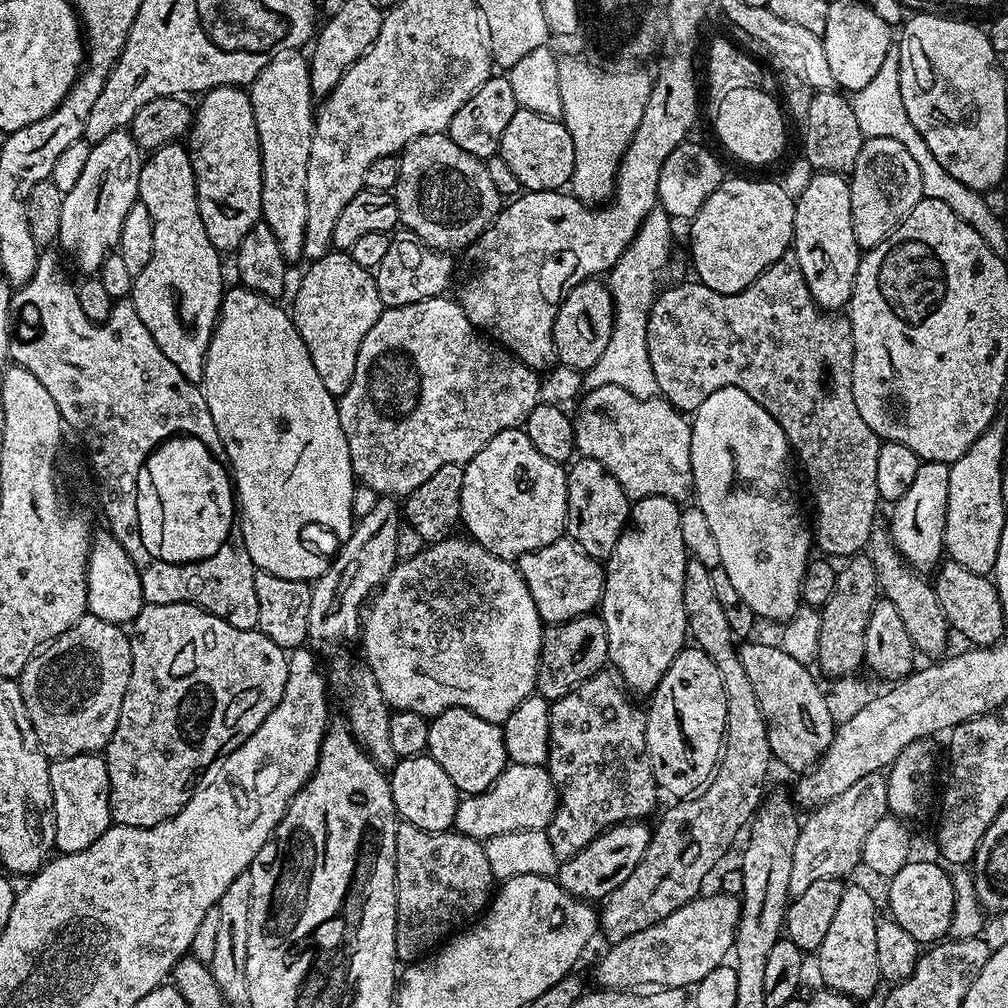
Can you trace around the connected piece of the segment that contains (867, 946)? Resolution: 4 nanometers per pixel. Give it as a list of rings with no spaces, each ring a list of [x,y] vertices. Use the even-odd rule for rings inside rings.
[[[845,887],[842,902],[838,902],[838,910],[830,921],[830,930],[826,930],[826,938],[822,938],[822,946],[814,956],[817,966],[820,967],[820,976],[824,979],[825,989],[863,1002],[867,996],[875,994],[876,987],[881,987],[874,935],[877,919],[875,898],[864,888]]]

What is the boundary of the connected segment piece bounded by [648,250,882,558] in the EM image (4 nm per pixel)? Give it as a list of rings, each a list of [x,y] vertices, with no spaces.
[[[789,250],[785,252],[782,258],[778,258],[774,263],[772,263],[767,270],[762,274],[758,274],[758,278],[754,278],[754,282],[750,282],[750,286],[746,286],[741,292],[735,292],[734,294],[722,294],[718,290],[710,290],[710,286],[701,284],[697,280],[690,280],[684,284],[676,284],[673,288],[665,287],[663,291],[659,293],[656,297],[656,301],[652,303],[652,308],[648,312],[648,353],[650,354],[650,366],[654,370],[654,378],[658,382],[658,393],[663,399],[667,400],[669,404],[672,404],[685,414],[695,413],[698,406],[702,406],[702,402],[706,402],[706,398],[710,398],[710,394],[714,394],[714,390],[722,390],[726,386],[738,386],[738,390],[746,390],[746,394],[750,394],[750,398],[754,398],[754,402],[758,402],[758,406],[762,406],[762,410],[766,410],[766,414],[770,414],[778,422],[778,426],[782,426],[782,430],[786,434],[788,439],[788,445],[793,448],[793,453],[797,456],[804,466],[804,470],[808,476],[808,480],[811,486],[814,488],[814,500],[816,502],[816,524],[814,520],[814,544],[817,549],[821,548],[823,555],[828,558],[847,558],[849,556],[855,556],[857,554],[863,553],[868,546],[868,539],[872,533],[874,525],[877,523],[876,520],[876,504],[881,503],[880,495],[878,494],[878,450],[882,443],[879,436],[874,434],[874,430],[870,430],[870,426],[866,426],[866,421],[862,418],[862,414],[858,414],[858,406],[854,406],[854,390],[853,390],[853,362],[854,362],[854,338],[852,325],[850,323],[849,317],[844,314],[832,314],[829,315],[825,309],[820,308],[814,302],[814,298],[810,294],[810,290],[806,286],[806,278],[802,278],[802,266],[798,262],[795,251]]]

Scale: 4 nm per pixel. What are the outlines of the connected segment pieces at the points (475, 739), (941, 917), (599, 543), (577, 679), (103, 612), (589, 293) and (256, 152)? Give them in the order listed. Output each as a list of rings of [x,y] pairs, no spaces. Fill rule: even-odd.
[[[447,708],[445,712],[431,717],[428,726],[427,755],[432,756],[434,762],[438,762],[438,766],[442,766],[442,770],[446,770],[446,775],[450,778],[450,782],[454,782],[457,793],[463,794],[465,797],[487,791],[510,764],[503,727],[486,718],[478,718],[478,714],[465,708]]]
[[[909,859],[907,864],[898,870],[888,881],[888,908],[891,919],[902,926],[902,930],[910,933],[921,946],[931,946],[948,936],[952,903],[954,902],[954,886],[949,869],[943,863],[935,864],[932,860]]]
[[[577,459],[567,469],[566,475],[568,478],[567,539],[574,541],[587,556],[593,556],[595,560],[601,562],[607,561],[630,520],[628,495],[622,490],[622,486],[618,486],[618,478],[614,478],[614,474],[610,474],[610,470],[606,470],[606,466],[602,466],[602,462],[597,460]]]
[[[589,614],[565,624],[553,624],[544,633],[536,675],[536,692],[549,702],[562,698],[582,682],[594,678],[594,674],[605,671],[608,663],[608,635],[600,615]]]
[[[111,531],[95,533],[88,554],[88,606],[91,615],[111,624],[127,625],[136,619],[146,603],[142,582],[130,554],[116,541]]]
[[[603,279],[583,280],[578,286],[574,286],[574,290],[570,290],[563,300],[559,301],[554,318],[552,333],[557,361],[570,366],[578,373],[587,372],[606,351],[615,321],[616,301]]]
[[[240,86],[211,88],[203,93],[204,105],[194,112],[194,123],[190,129],[190,140],[200,144],[194,148],[192,169],[196,179],[198,210],[202,214],[202,226],[210,234],[210,242],[222,254],[235,253],[236,247],[250,234],[255,224],[261,223],[262,206],[262,158],[260,157],[258,130],[249,93]]]

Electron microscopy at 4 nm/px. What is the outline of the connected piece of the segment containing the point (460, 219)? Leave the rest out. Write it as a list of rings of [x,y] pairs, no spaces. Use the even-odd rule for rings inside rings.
[[[435,132],[434,134],[426,134],[422,138],[414,138],[414,142],[410,142],[399,153],[400,158],[400,177],[394,189],[396,197],[396,205],[400,211],[400,224],[407,231],[413,232],[416,228],[464,228],[464,240],[466,243],[472,244],[480,235],[496,220],[497,214],[502,207],[502,197],[498,186],[494,186],[494,182],[490,178],[490,170],[485,161],[479,160],[474,154],[466,154],[466,150],[462,150],[462,146],[458,146],[458,142],[454,142],[443,132]]]

